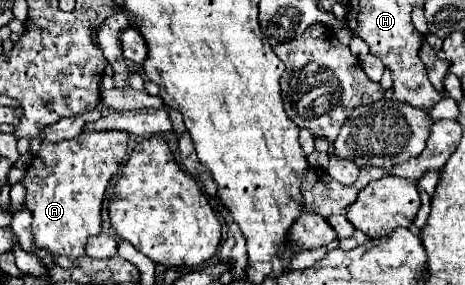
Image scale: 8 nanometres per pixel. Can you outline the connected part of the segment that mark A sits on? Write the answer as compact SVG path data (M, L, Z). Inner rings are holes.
M83 132L77 138L63 142L41 142L41 150L33 156L27 176L23 184L27 188L25 204L33 212L33 244L35 248L49 250L51 256L67 256L81 258L85 256L85 244L89 236L97 236L101 232L101 204L105 198L105 190L117 170L123 164L127 150L127 134L125 132Z

